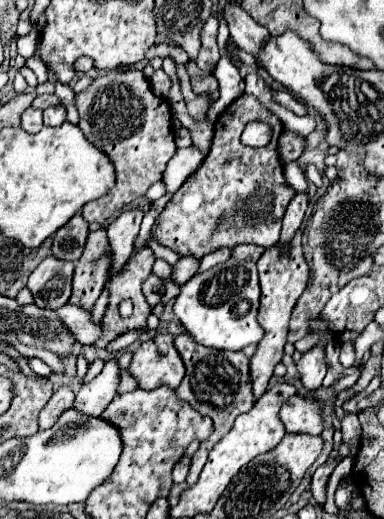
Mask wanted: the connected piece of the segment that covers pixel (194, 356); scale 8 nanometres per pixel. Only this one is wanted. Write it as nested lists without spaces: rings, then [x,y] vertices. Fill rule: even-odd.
[[[178,334],[174,338],[174,346],[186,366],[186,376],[176,388],[176,394],[188,404],[192,404],[192,408],[196,408],[200,414],[210,416],[214,422],[214,432],[204,442],[200,442],[200,448],[192,456],[192,466],[186,478],[188,486],[192,486],[198,480],[202,466],[206,464],[210,452],[208,448],[212,448],[222,436],[230,432],[236,416],[248,412],[254,406],[252,384],[248,376],[248,358],[242,352],[220,352],[214,348],[204,348],[200,344],[192,344],[192,338],[188,334]]]

